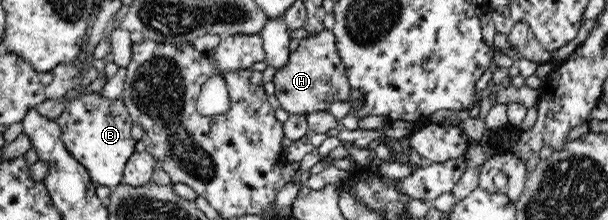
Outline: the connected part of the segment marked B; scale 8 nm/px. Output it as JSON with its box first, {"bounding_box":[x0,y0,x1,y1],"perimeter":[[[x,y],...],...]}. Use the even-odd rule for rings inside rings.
{"bounding_box":[55,92,136,187],"perimeter":[[[100,92],[83,93],[68,101],[55,121],[69,154],[87,169],[94,183],[108,187],[122,183],[124,166],[135,152],[136,141],[131,137],[134,123],[121,98],[111,100]]]}

